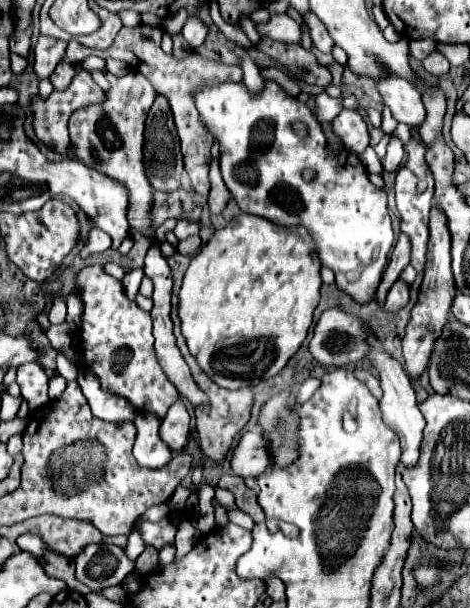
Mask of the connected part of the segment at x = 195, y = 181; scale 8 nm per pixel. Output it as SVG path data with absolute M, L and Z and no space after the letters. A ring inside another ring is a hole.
M139 24L135 28L121 28L115 42L107 48L107 50L95 50L95 48L85 48L83 44L71 40L67 46L67 58L69 62L79 62L89 54L97 54L101 58L117 58L121 62L125 62L127 66L131 66L133 70L137 70L139 74L143 74L155 88L157 94L165 96L169 100L173 118L175 118L175 126L177 126L177 134L181 140L181 152L185 158L185 170L191 178L191 186L197 194L207 196L209 192L209 162L211 162L211 146L213 146L213 136L207 132L207 128L203 128L201 120L199 120L199 112L195 108L195 80L235 80L239 82L243 78L243 72L239 66L227 66L223 62L211 62L211 60L203 60L197 54L191 54L185 60L177 60L175 56L169 56L161 50L161 30L159 26L147 26L147 24ZM201 72L201 74L195 74Z

